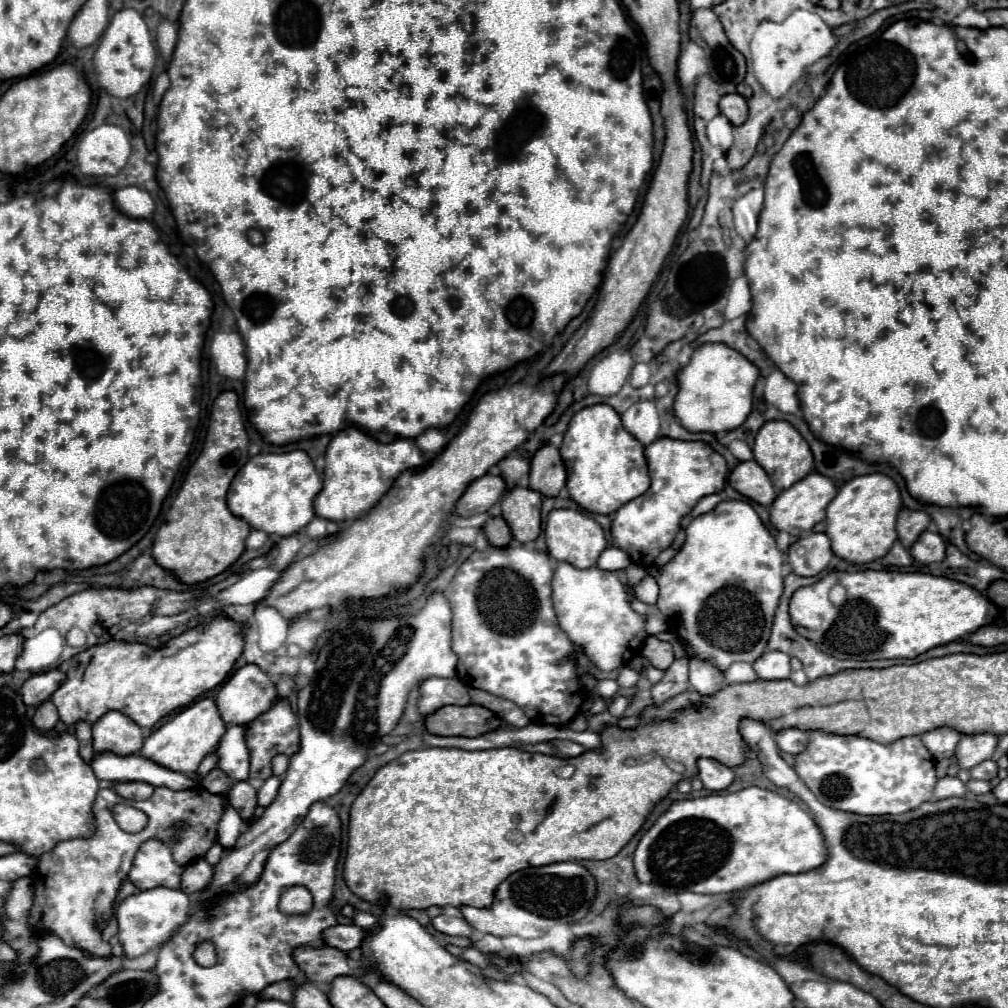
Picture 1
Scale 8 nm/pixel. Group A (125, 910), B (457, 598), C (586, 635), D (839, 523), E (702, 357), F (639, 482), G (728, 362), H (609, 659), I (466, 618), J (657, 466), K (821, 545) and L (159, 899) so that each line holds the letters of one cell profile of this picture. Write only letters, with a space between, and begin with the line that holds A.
A L
B I
C H
D
E G
F
J
K

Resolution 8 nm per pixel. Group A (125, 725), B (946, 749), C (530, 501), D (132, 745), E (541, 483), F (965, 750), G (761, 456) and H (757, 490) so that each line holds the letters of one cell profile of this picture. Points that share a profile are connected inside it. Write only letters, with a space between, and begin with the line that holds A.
A D
B
C
E
F
G
H

